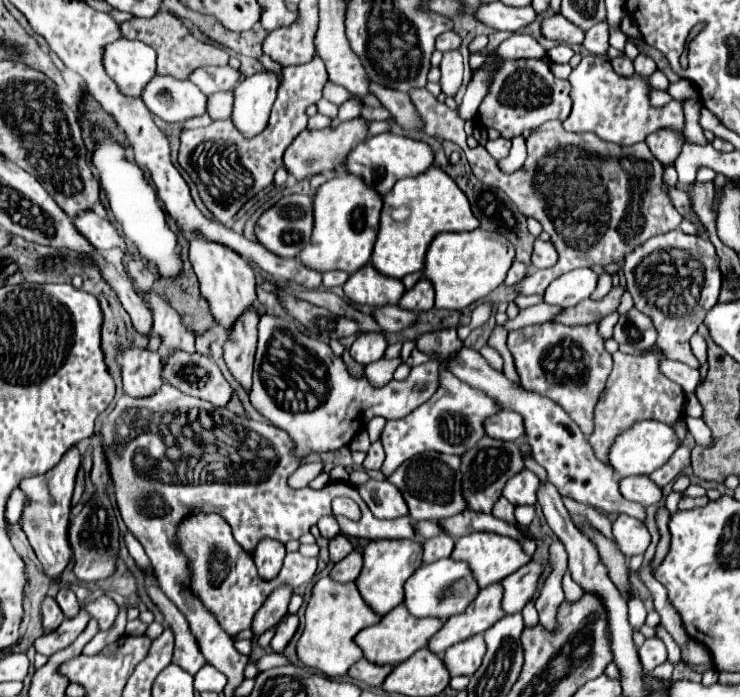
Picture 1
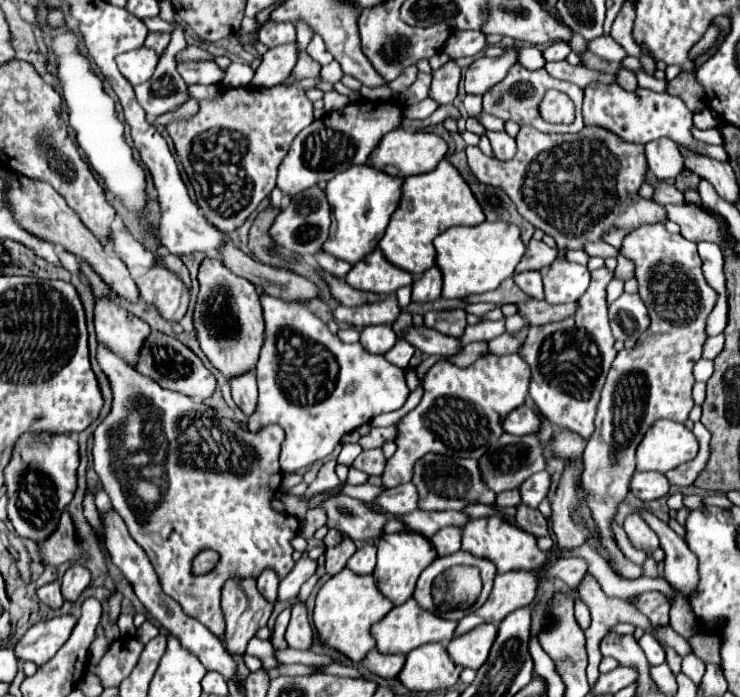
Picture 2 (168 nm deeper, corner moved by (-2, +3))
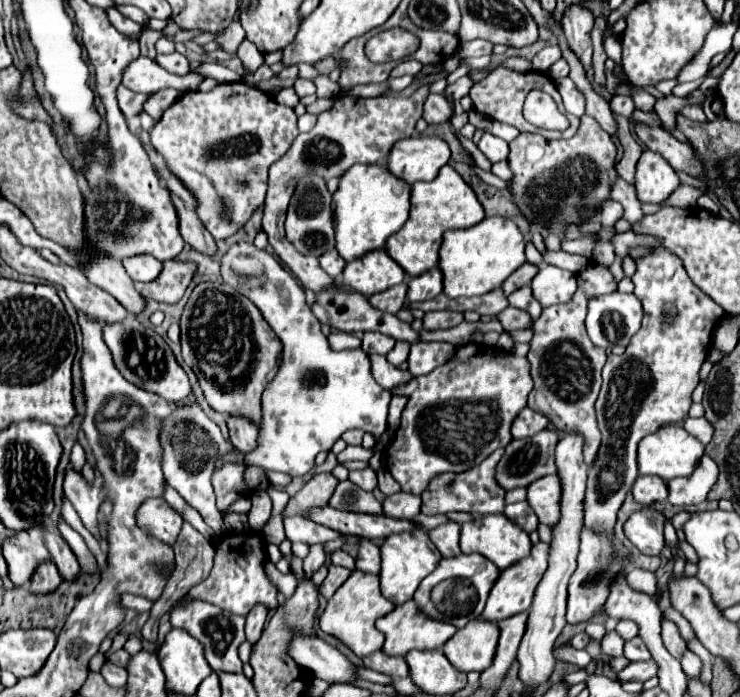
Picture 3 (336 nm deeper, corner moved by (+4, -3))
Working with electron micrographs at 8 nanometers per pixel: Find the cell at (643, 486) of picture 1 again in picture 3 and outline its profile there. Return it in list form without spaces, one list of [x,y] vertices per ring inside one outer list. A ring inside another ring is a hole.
[[[638,476],[632,486],[632,494],[634,494],[634,500],[640,502],[642,506],[652,506],[668,498],[668,488],[662,478]]]

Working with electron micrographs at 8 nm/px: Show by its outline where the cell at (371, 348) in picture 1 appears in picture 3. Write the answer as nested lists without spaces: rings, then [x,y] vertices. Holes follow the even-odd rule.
[[[366,332],[362,338],[362,350],[366,354],[382,354],[386,356],[392,348],[394,348],[396,340],[388,338],[384,334],[376,334],[376,332]]]

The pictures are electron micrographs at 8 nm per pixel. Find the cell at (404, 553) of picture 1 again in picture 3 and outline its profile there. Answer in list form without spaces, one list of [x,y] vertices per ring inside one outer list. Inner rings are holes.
[[[416,530],[416,532],[402,532],[402,534],[392,534],[384,540],[380,546],[382,554],[382,570],[380,570],[380,588],[384,598],[394,602],[396,606],[408,602],[412,594],[416,592],[418,584],[436,568],[438,560],[442,558],[436,546],[432,546],[430,538],[426,532]]]

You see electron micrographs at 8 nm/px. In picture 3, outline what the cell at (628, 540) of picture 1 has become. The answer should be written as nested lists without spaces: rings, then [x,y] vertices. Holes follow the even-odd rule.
[[[642,508],[626,520],[624,534],[642,554],[660,554],[664,548],[664,520],[656,508]]]

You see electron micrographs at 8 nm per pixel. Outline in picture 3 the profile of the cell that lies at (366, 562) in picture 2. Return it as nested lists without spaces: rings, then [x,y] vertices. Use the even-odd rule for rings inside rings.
[[[364,540],[358,550],[356,558],[356,570],[368,572],[368,574],[378,574],[380,572],[380,548],[372,544],[370,540]]]

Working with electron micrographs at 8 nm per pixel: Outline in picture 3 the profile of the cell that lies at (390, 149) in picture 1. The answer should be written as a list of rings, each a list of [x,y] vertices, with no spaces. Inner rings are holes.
[[[410,136],[408,140],[398,140],[392,146],[386,168],[408,184],[414,184],[418,180],[436,178],[448,158],[450,148],[444,140],[436,136]]]

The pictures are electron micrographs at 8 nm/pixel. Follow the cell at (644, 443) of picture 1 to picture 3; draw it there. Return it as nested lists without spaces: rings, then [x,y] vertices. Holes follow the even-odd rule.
[[[662,426],[654,434],[648,434],[638,444],[638,470],[640,474],[654,474],[662,480],[672,480],[676,476],[688,476],[696,468],[700,456],[704,454],[704,446],[690,436],[682,426]],[[652,470],[678,470],[678,472],[652,472]]]

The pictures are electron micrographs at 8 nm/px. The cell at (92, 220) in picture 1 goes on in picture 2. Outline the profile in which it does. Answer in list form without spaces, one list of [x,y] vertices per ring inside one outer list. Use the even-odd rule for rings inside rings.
[[[114,232],[112,234],[112,250],[122,262],[132,268],[132,266],[144,266],[152,268],[156,264],[156,258],[150,250],[146,250],[138,240],[134,240],[130,234]]]

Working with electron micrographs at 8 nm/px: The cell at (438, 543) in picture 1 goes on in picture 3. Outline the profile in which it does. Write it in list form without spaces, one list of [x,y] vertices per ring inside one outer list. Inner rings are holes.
[[[446,522],[446,524],[430,530],[428,536],[430,536],[432,544],[438,548],[438,552],[442,554],[442,558],[450,558],[450,556],[458,556],[460,554],[460,546],[458,546],[460,524]]]

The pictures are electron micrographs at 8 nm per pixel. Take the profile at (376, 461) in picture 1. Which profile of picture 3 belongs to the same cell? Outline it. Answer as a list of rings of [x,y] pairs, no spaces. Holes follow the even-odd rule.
[[[370,466],[364,468],[364,470],[352,470],[348,474],[348,480],[354,482],[356,486],[368,490],[368,492],[372,492],[376,488],[376,472]]]

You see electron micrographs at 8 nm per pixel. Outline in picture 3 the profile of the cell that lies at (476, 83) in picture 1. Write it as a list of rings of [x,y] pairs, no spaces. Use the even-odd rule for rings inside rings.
[[[466,74],[466,76],[462,76],[462,78],[458,78],[452,86],[448,86],[446,88],[446,92],[454,98],[454,100],[460,100],[462,96],[466,96],[468,92],[470,92],[470,88],[474,86],[474,80],[470,80],[470,74]]]

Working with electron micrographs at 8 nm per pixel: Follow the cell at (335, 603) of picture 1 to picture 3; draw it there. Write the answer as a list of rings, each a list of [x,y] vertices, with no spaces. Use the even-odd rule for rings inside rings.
[[[354,570],[350,574],[350,578],[334,592],[334,596],[328,600],[324,612],[318,618],[320,628],[326,634],[332,634],[334,638],[342,640],[356,656],[364,658],[370,656],[372,652],[382,648],[384,636],[374,628],[374,622],[388,614],[390,610],[394,610],[394,604],[388,602],[382,592],[380,592],[380,584],[378,584],[378,576],[376,574],[364,574]]]

